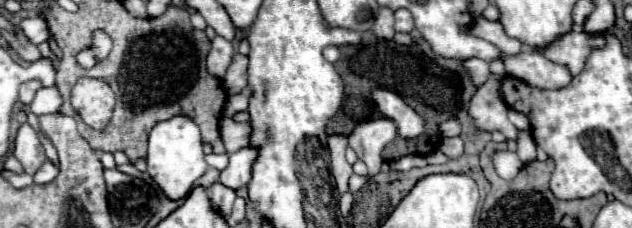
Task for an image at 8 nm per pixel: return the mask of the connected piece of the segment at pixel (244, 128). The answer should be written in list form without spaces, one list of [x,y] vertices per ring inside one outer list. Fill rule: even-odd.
[[[221,117],[219,133],[221,133],[221,139],[225,143],[227,153],[235,153],[235,151],[247,147],[251,125],[249,123],[235,123],[229,117]]]

